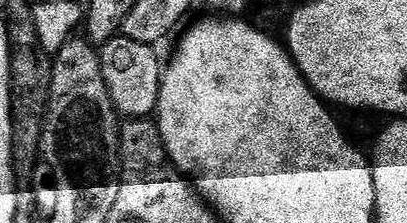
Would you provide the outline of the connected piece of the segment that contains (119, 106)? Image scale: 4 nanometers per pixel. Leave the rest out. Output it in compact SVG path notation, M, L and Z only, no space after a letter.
M121 35L101 46L102 74L108 95L115 109L126 119L146 119L157 110L158 96L162 90L163 62L158 62L159 50L153 45L136 43Z

